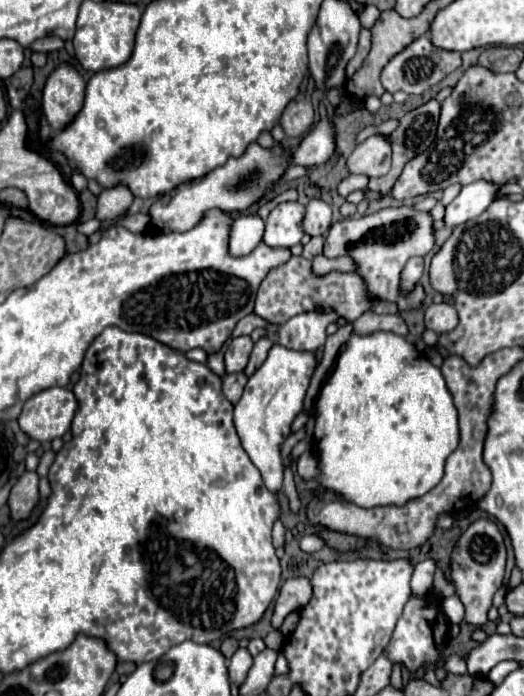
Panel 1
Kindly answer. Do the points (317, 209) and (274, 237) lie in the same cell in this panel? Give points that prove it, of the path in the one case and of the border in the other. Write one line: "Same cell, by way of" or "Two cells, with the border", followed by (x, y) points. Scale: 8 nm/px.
Two cells, with the border (305, 204), (306, 215), (303, 221), (303, 229), (305, 233)

